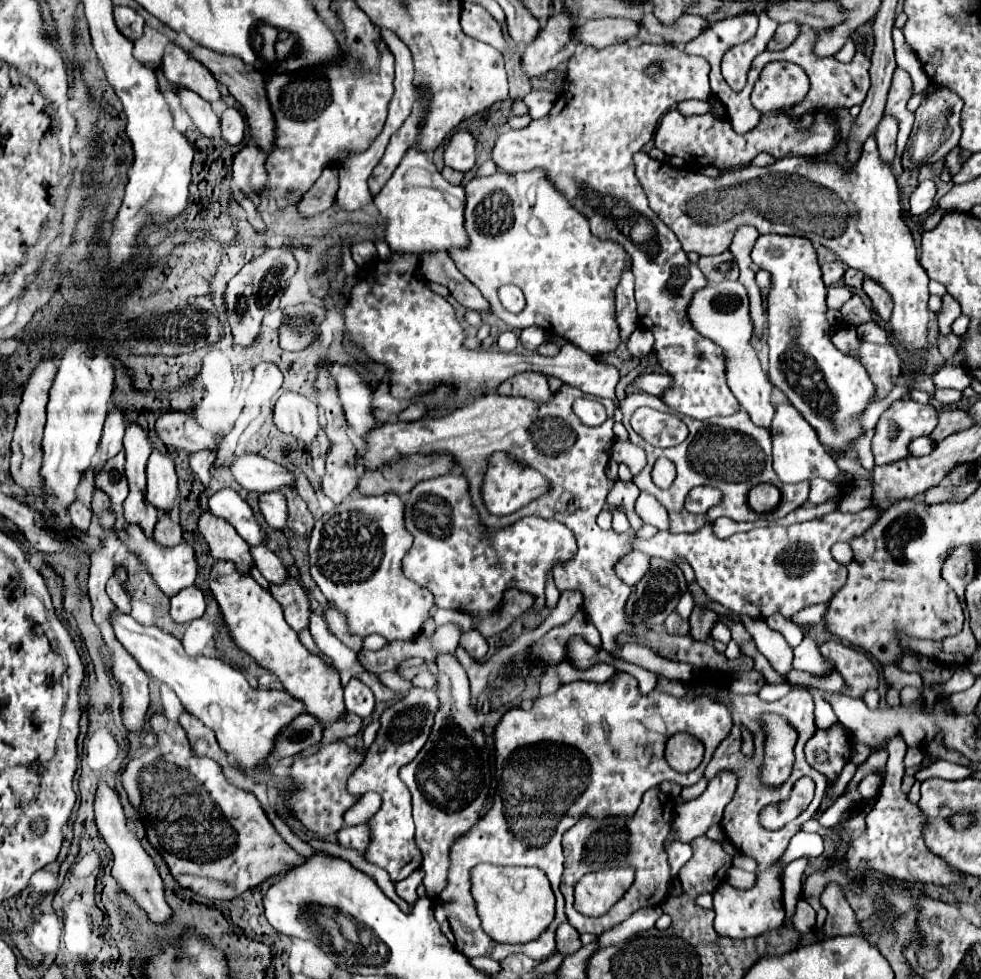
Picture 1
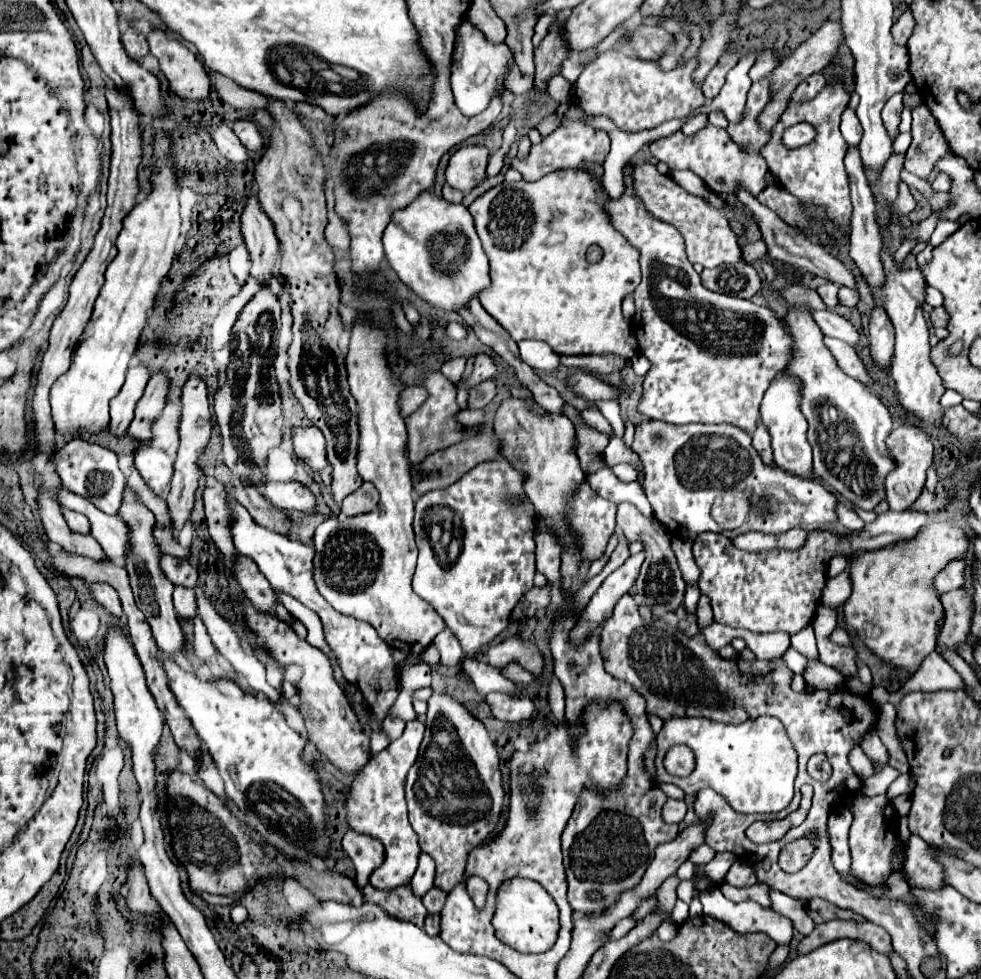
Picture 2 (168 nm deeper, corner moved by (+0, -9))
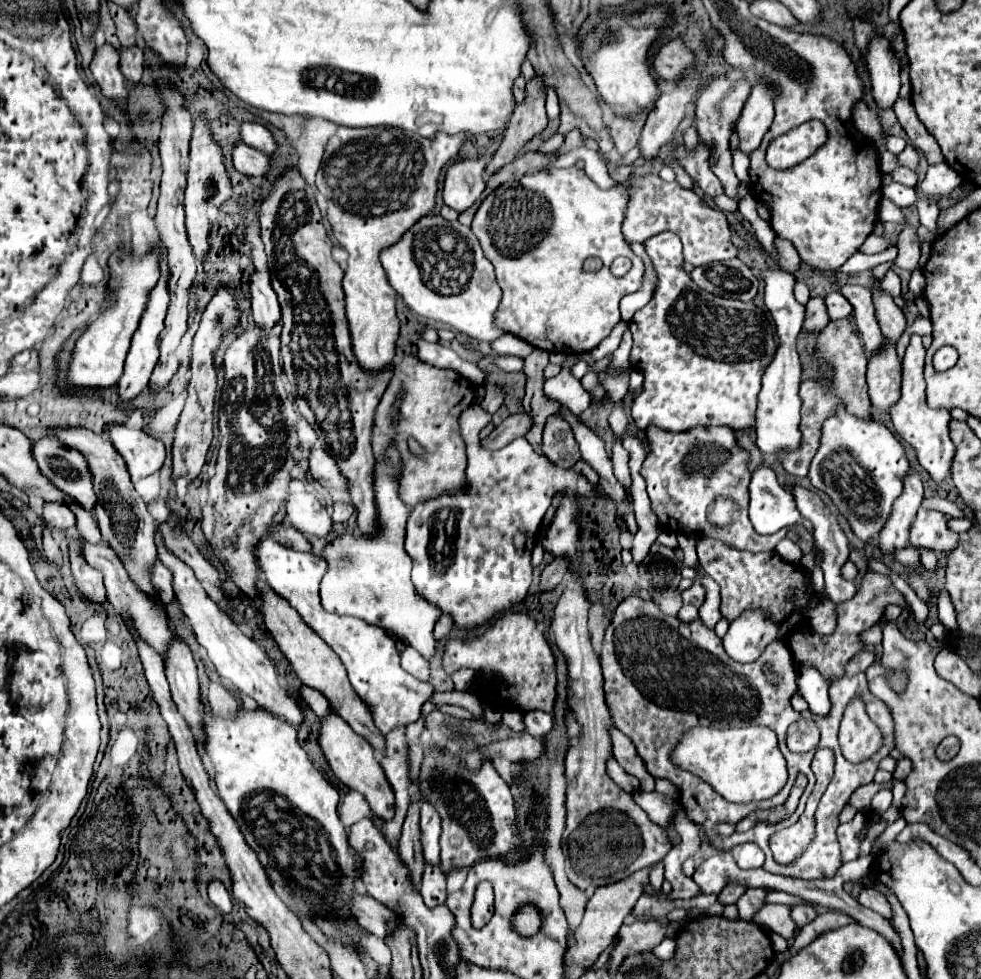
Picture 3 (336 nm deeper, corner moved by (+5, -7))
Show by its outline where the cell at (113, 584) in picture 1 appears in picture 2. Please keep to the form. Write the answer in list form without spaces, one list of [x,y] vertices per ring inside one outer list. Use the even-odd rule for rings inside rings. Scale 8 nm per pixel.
[[[93,582],[93,584],[87,584],[89,590],[91,590],[91,598],[103,606],[107,612],[115,614],[115,616],[123,616],[123,610],[121,610],[121,604],[119,604],[119,596],[115,592],[115,588],[111,588],[109,584],[103,584],[103,582]]]

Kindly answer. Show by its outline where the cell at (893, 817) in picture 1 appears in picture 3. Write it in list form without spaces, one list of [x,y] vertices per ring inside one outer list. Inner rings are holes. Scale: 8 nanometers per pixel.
[[[858,810],[850,822],[838,826],[836,832],[844,862],[856,860],[860,856],[860,832],[864,830],[864,826],[866,826],[866,810]]]

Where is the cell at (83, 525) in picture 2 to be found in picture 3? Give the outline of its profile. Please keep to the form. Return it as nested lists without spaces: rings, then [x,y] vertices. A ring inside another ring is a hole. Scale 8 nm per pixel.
[[[48,502],[44,506],[42,518],[48,522],[48,526],[56,528],[74,528],[74,512],[66,504],[56,504]]]

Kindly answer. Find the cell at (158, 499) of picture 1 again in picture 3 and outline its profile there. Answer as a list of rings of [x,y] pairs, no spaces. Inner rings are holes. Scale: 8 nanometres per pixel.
[[[110,424],[106,432],[110,432],[112,444],[124,458],[134,482],[156,474],[162,468],[166,452],[160,440],[142,430],[132,430],[122,424]]]

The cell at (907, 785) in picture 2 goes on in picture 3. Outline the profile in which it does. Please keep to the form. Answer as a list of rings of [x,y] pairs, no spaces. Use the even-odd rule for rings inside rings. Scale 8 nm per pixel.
[[[882,788],[878,790],[878,794],[872,798],[872,808],[878,812],[878,814],[884,814],[892,804],[892,790],[890,788]]]

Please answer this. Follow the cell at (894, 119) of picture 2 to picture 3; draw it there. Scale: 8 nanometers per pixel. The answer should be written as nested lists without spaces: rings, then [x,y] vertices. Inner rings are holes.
[[[882,34],[872,40],[866,54],[866,62],[870,68],[872,96],[878,108],[882,110],[892,108],[900,92],[900,64],[894,58],[888,40]]]

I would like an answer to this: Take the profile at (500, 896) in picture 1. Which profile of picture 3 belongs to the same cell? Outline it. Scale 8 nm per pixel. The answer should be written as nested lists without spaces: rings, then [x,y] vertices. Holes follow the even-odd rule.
[[[522,906],[518,914],[514,914],[514,930],[524,938],[536,934],[542,928],[542,914],[538,914],[536,906]]]

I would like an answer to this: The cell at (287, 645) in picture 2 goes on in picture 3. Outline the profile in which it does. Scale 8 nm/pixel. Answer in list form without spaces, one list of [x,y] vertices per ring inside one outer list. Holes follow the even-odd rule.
[[[330,706],[328,714],[320,718],[318,744],[322,748],[322,754],[328,762],[328,766],[332,768],[334,776],[342,784],[346,784],[352,790],[358,790],[368,800],[368,804],[376,816],[386,818],[386,820],[394,816],[394,792],[390,790],[390,784],[388,784],[378,760],[374,760],[374,748],[370,746],[370,742],[366,742],[366,738],[362,738],[360,734],[354,734],[354,730],[350,730],[348,722],[342,720],[332,706]]]

